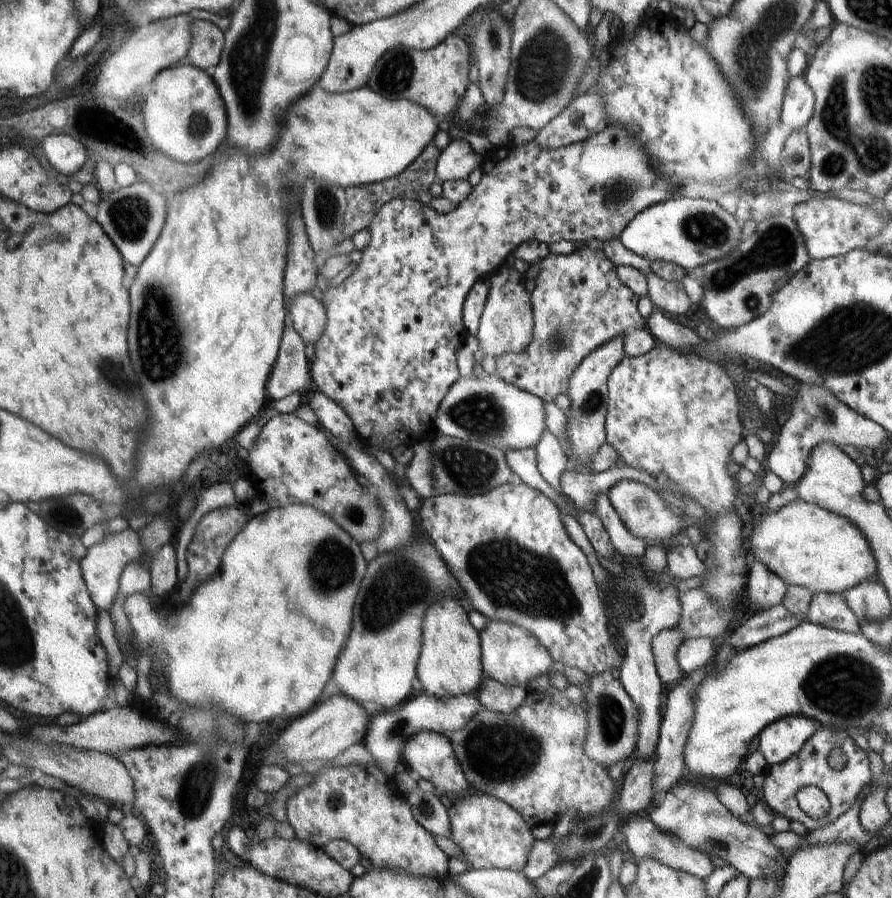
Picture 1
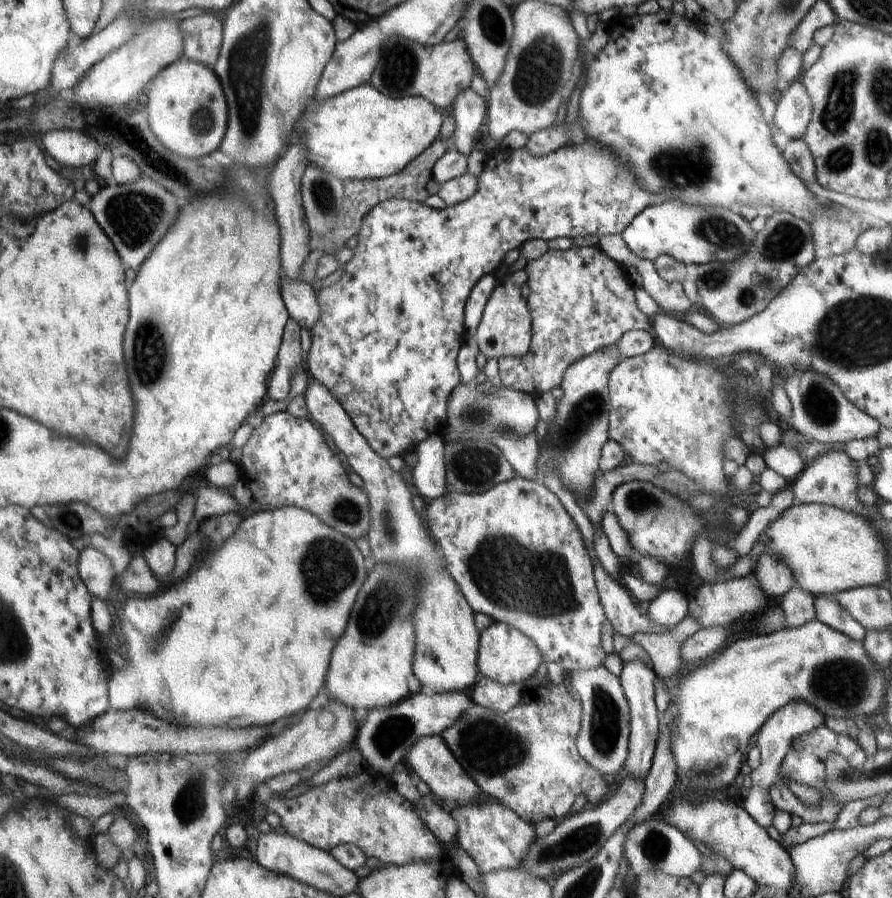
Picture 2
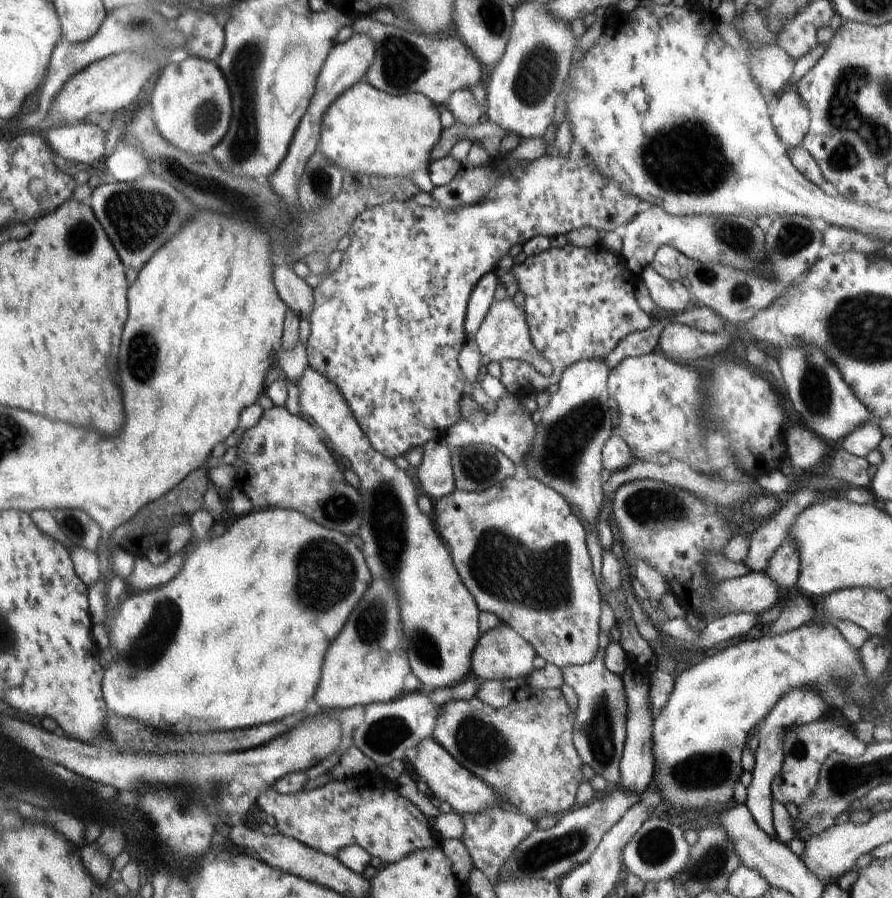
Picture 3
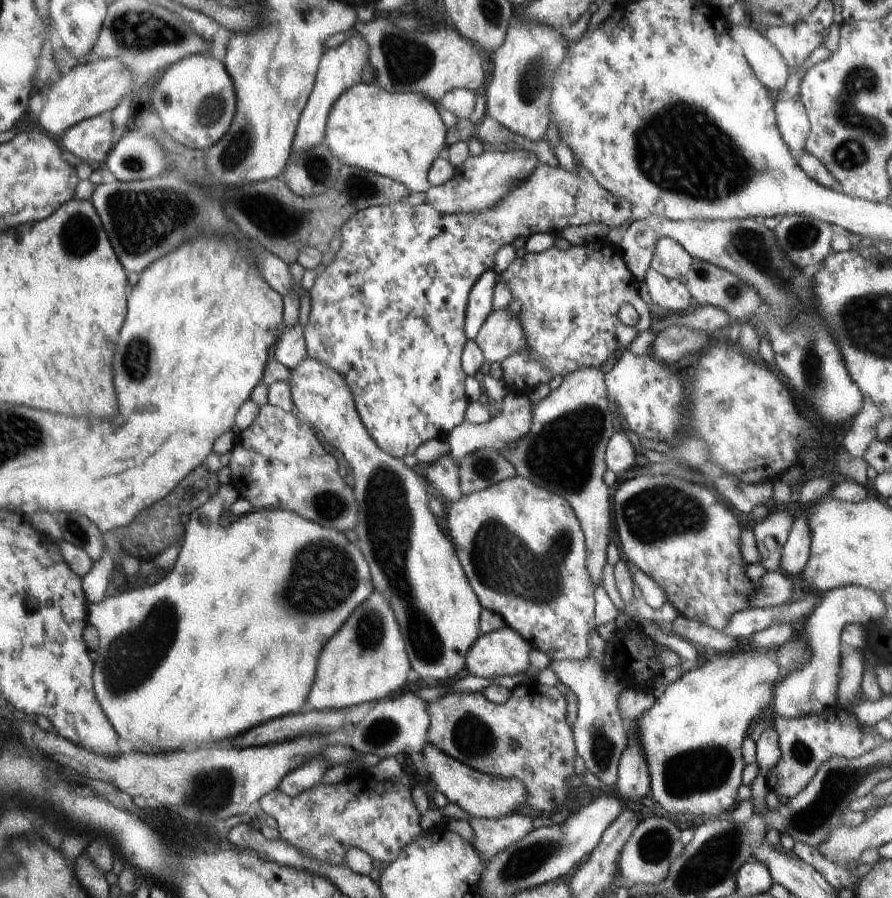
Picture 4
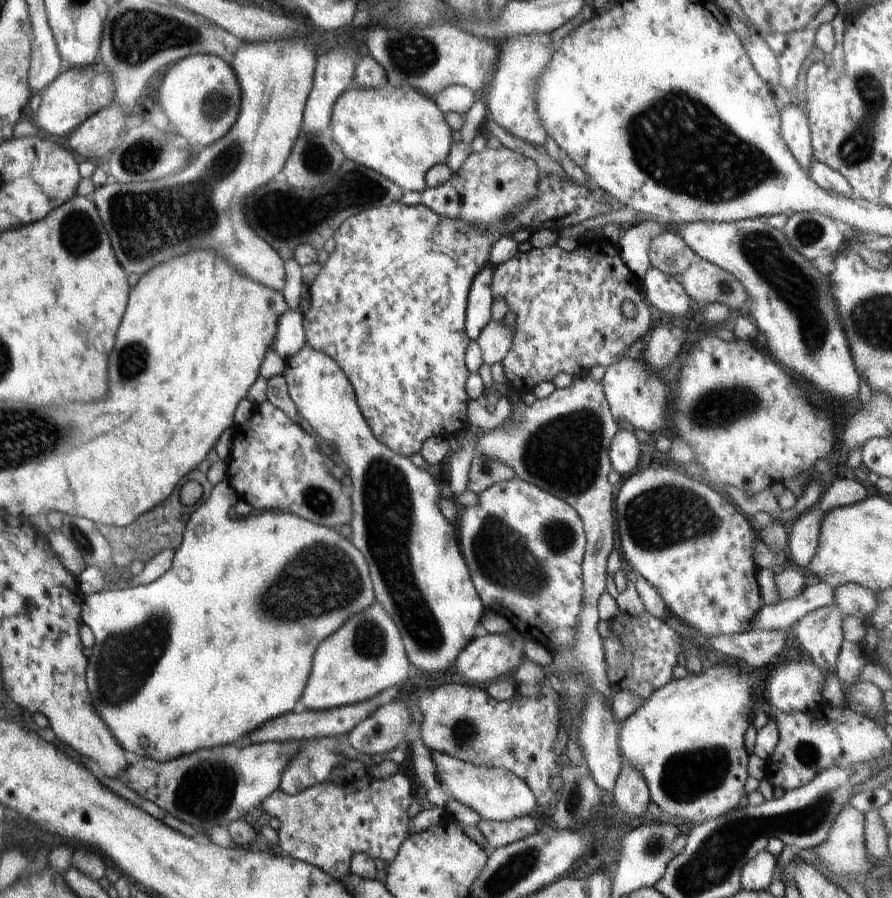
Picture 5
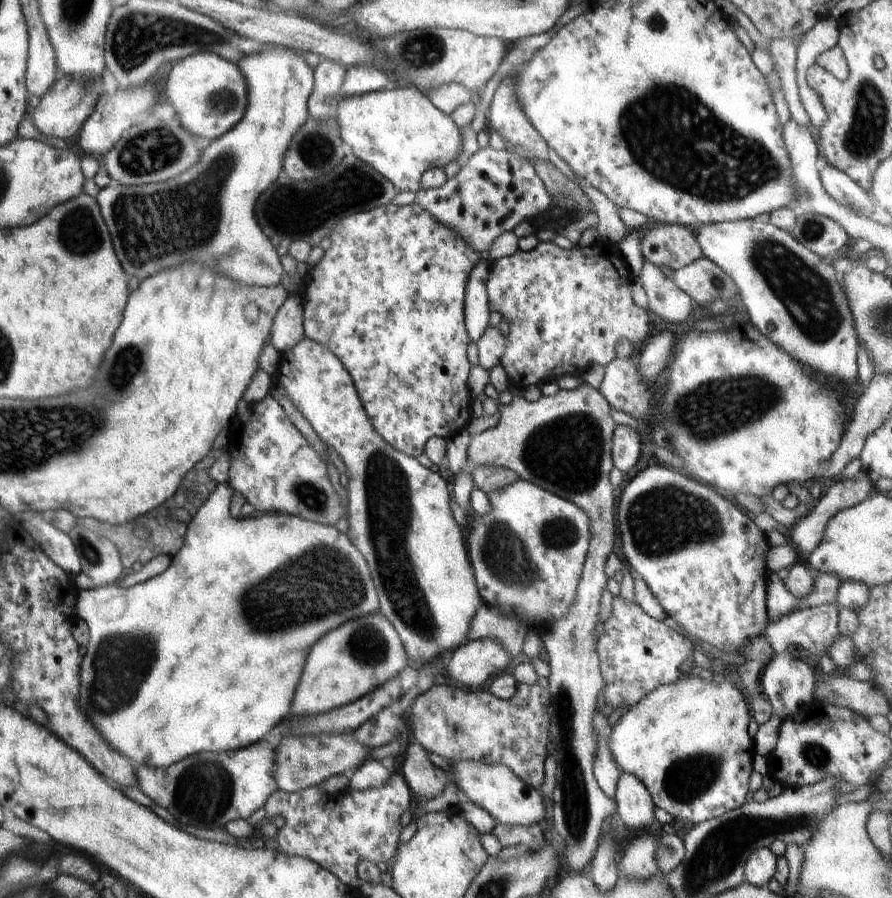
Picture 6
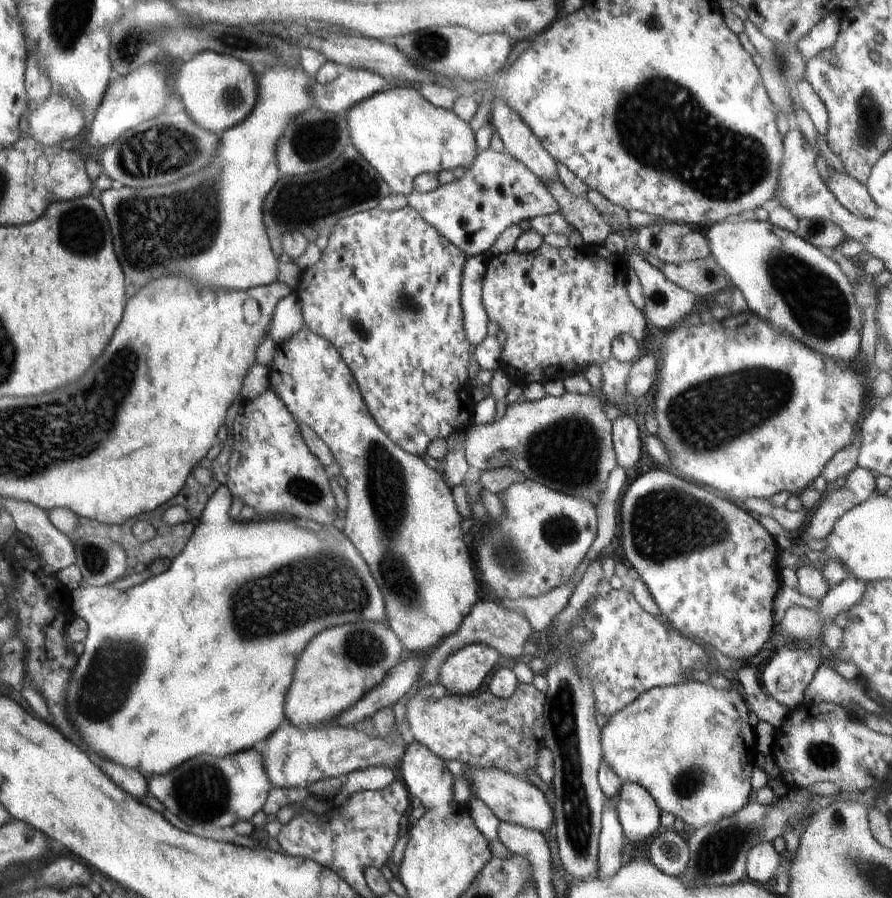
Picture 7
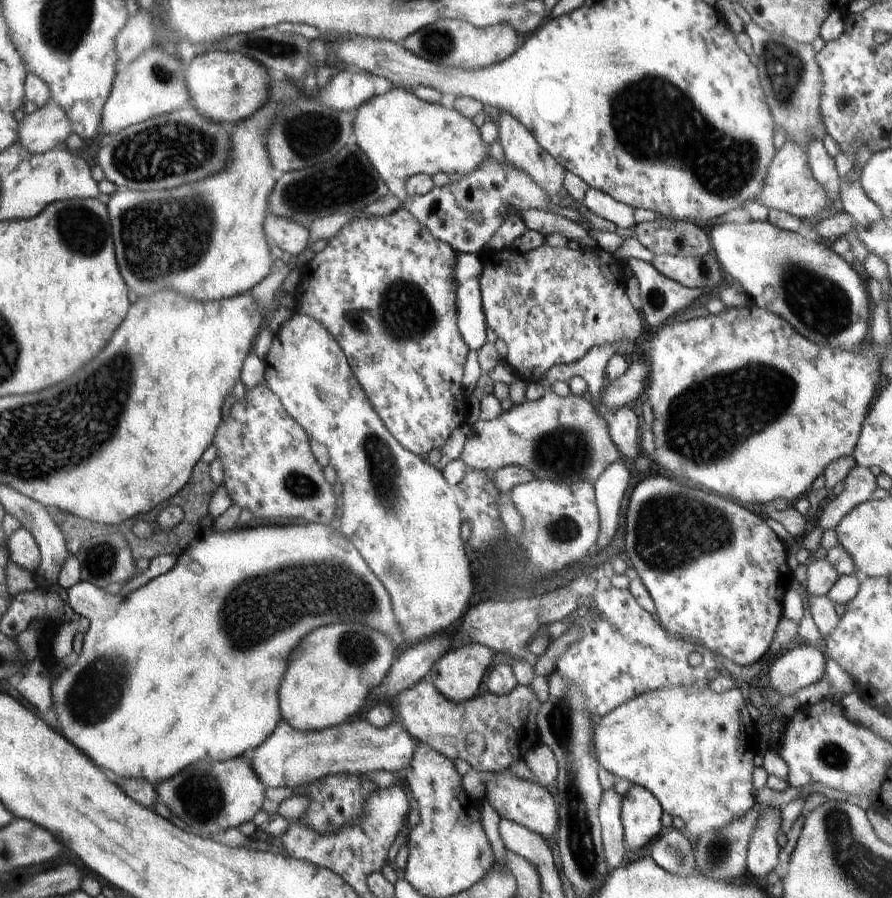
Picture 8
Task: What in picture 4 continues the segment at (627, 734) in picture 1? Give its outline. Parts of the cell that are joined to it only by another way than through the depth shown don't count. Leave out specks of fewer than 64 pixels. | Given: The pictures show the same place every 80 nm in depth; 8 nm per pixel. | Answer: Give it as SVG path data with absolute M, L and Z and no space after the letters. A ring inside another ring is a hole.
M593 658L583 661L552 661L548 667L552 668L559 682L570 688L578 699L578 712L575 721L571 724L577 755L584 759L585 767L595 774L602 784L613 790L618 778L619 760L627 745L627 730L624 728L624 719L618 710L619 698L622 691L626 689L625 686L619 683L618 677L612 671L606 670L600 661Z

